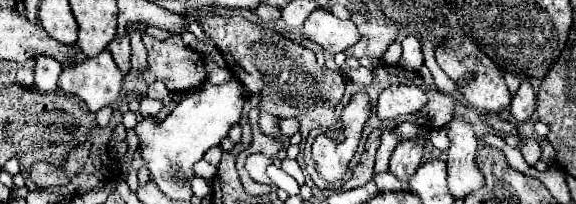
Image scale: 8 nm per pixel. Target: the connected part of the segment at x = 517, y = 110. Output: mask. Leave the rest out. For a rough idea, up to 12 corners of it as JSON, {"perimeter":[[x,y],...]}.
{"perimeter":[[521,82],[511,100],[511,116],[527,120],[535,112],[535,92]]}

